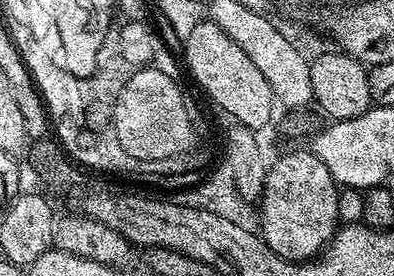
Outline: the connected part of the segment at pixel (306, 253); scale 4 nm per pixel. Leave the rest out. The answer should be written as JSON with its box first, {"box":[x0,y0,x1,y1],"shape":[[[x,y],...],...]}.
{"box":[261,149,340,260],"shape":[[[309,149],[286,154],[266,171],[262,187],[261,237],[272,252],[291,260],[309,260],[321,251],[339,229],[338,193],[340,187]]]}

